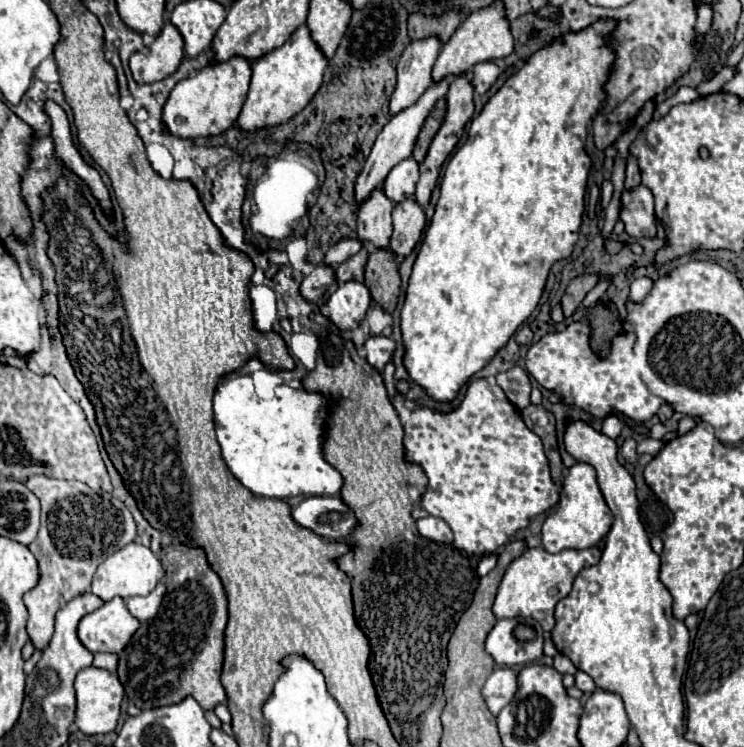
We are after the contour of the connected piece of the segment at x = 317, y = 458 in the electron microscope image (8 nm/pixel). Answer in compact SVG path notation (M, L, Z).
M249 374L229 376L223 380L213 396L215 430L217 442L221 446L223 458L231 474L253 494L265 498L291 498L291 496L337 496L343 488L343 476L323 458L323 440L329 428L329 418L333 412L333 400L321 392L295 390L285 384L275 388L271 400L261 400L255 394L253 380Z

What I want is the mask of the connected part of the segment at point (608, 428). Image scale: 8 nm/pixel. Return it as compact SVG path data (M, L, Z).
M607 416L605 418L605 422L603 422L603 428L601 428L601 432L603 434L607 434L609 438L617 438L619 436L619 432L621 432L621 426L623 426L623 422L617 418L617 416Z

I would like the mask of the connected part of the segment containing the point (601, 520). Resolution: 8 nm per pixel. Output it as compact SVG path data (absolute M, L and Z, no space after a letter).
M577 462L569 468L569 474L563 480L561 498L555 512L551 512L543 522L543 530L541 530L543 548L547 552L561 552L565 548L583 550L583 548L595 546L607 536L607 532L611 530L611 524L613 524L613 516L599 490L595 468L587 462Z

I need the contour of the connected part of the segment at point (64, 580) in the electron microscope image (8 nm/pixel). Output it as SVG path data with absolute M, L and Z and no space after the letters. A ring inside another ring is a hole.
M33 476L25 482L25 486L39 498L41 502L41 528L37 538L29 544L29 550L39 562L39 584L23 596L25 606L29 610L29 622L27 622L27 634L37 650L45 650L53 636L53 624L55 614L73 598L85 594L91 586L93 572L99 564L99 558L103 558L103 540L105 540L105 556L113 554L115 550L121 550L125 544L133 542L137 536L137 526L131 516L131 512L125 508L125 504L117 498L113 498L109 492L103 490L91 490L87 484L77 480L47 480L45 476Z

